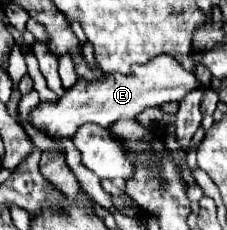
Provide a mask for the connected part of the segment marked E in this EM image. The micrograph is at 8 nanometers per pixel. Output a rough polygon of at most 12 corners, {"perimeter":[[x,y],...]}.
{"perimeter":[[170,55],[78,79],[30,121],[52,137],[112,127],[200,85]]}

